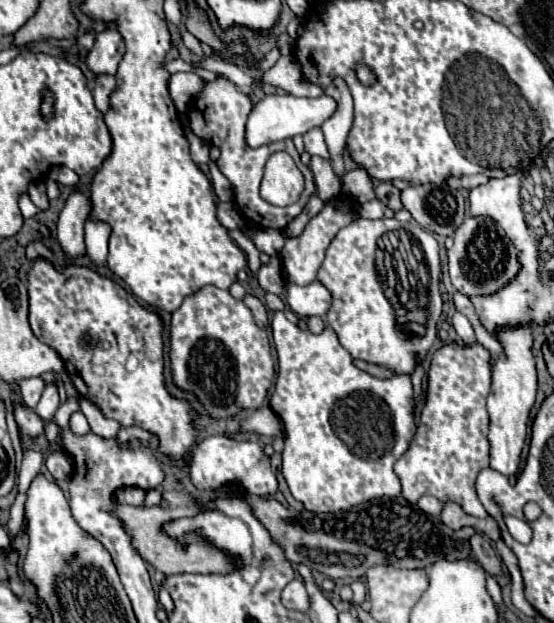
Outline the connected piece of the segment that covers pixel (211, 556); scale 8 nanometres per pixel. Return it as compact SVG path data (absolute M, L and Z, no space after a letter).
M117 504L111 514L121 520L125 532L129 534L133 548L137 550L137 554L151 564L155 570L163 572L165 576L173 576L173 574L183 574L183 572L199 572L199 574L209 574L209 572L219 572L219 574L227 574L235 568L235 562L231 562L231 558L227 558L225 554L219 554L219 550L215 550L209 542L203 542L203 538L199 538L197 534L189 534L185 540L189 542L189 548L183 552L179 542L171 540L167 534L161 532L161 524L169 522L173 518L181 518L181 516L195 516L201 508L199 506L187 506L187 508L161 508L161 506L151 506L151 508L135 508L135 506L127 506L127 504Z

